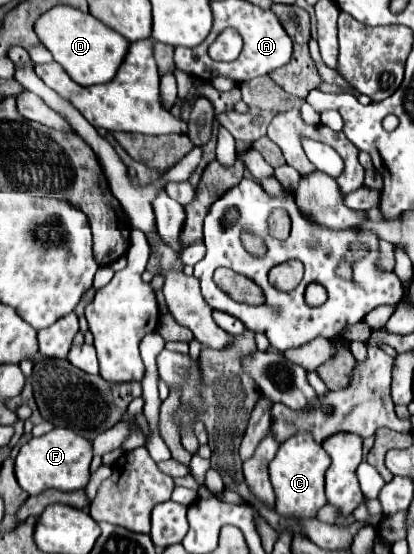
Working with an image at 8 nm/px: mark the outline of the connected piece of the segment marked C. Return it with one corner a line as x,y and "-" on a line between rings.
299,433
289,437
285,443
281,443
275,459
269,465
271,483
277,495
275,511
281,517
291,519
311,519
317,517
317,511
327,503
325,489
323,489
323,477
329,467
329,455
325,455
325,449
313,441
309,433

